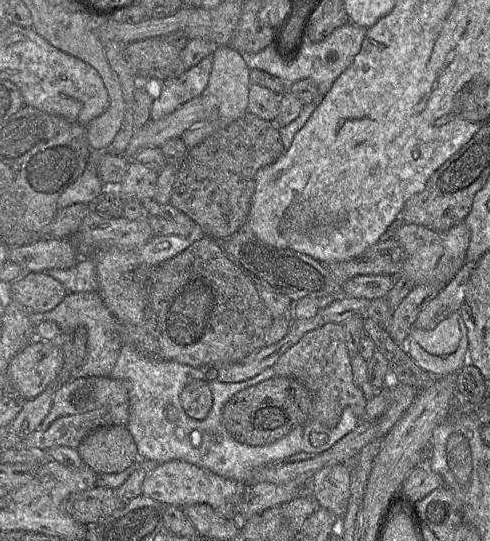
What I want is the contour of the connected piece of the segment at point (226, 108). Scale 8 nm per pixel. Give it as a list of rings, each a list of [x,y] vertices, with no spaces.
[[[219,45],[212,54],[212,61],[212,70],[205,94],[215,98],[216,109],[213,117],[190,127],[181,134],[180,138],[189,149],[200,144],[206,138],[242,117],[247,112],[249,87],[251,85],[249,78],[250,69],[241,54],[229,45]]]

